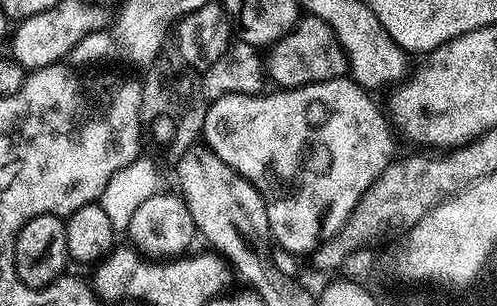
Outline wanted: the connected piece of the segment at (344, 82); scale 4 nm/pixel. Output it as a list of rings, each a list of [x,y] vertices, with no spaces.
[[[350,76],[329,79],[328,81],[318,81],[308,85],[298,85],[296,89],[284,89],[282,87],[274,90],[276,93],[262,91],[260,93],[229,93],[223,97],[212,100],[207,107],[205,123],[203,124],[202,140],[208,149],[213,150],[222,161],[229,163],[233,171],[240,173],[263,197],[263,202],[267,208],[267,228],[269,230],[270,240],[276,246],[294,255],[302,255],[314,250],[320,244],[321,238],[334,236],[342,229],[344,222],[351,217],[352,210],[355,209],[360,198],[376,177],[383,173],[385,167],[390,165],[395,153],[395,137],[393,126],[389,120],[388,114],[379,110],[379,105],[374,101],[372,94],[358,85],[356,81],[351,80]]]

